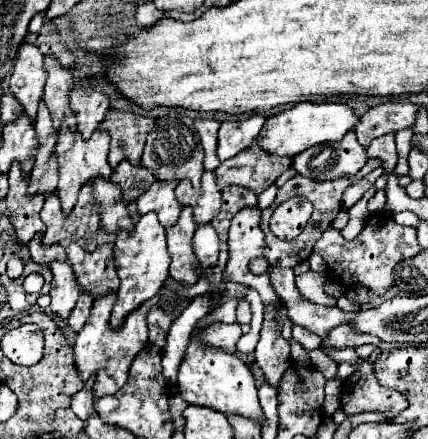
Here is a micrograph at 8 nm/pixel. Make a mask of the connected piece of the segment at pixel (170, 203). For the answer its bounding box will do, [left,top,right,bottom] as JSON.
[136,181,182,227]

